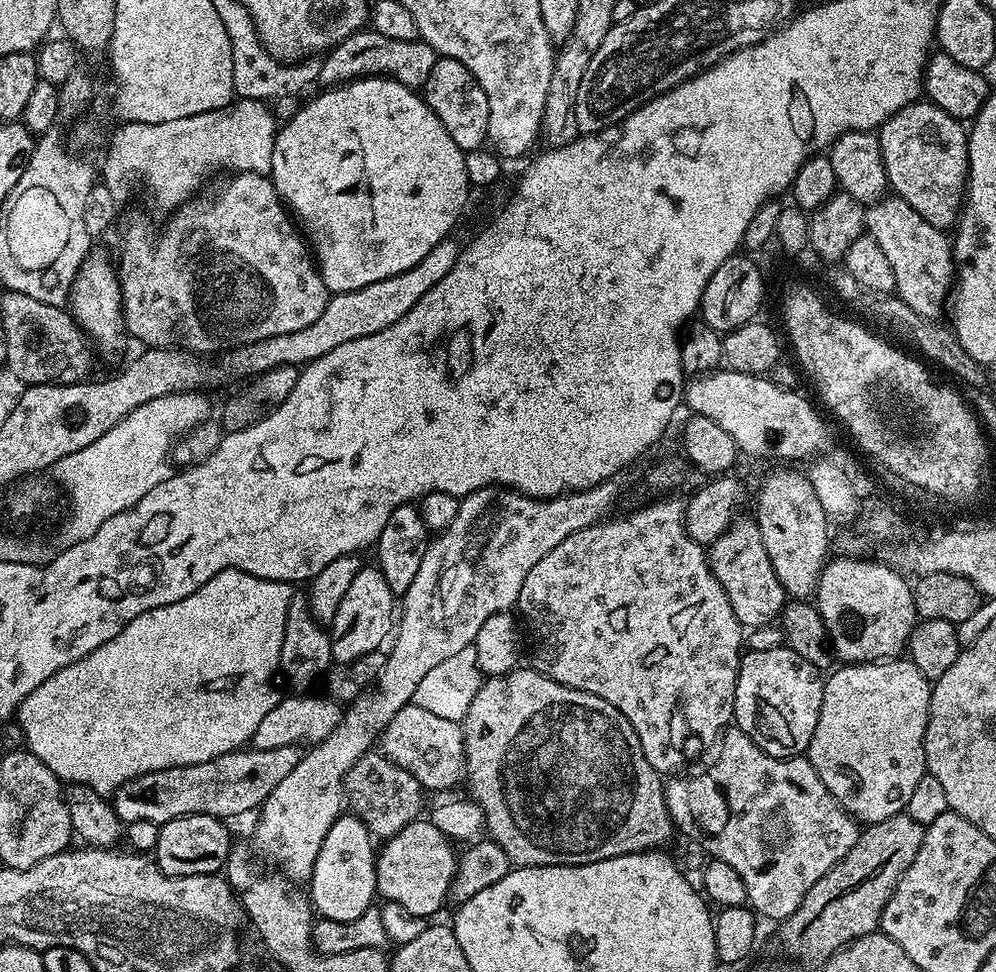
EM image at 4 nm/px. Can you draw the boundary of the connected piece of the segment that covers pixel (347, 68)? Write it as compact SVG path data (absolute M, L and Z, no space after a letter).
M361 30L328 49L319 61L319 83L324 86L339 86L361 76L389 76L391 80L402 82L407 88L420 90L423 89L426 78L430 78L430 70L434 70L437 59L437 52L422 39L399 40L386 38L386 34L371 30Z

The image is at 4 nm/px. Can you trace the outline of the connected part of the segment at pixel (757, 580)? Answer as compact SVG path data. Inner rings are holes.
M737 518L731 526L722 533L707 549L708 564L712 567L714 578L726 590L730 598L730 606L734 606L734 614L738 622L748 630L764 627L773 623L784 611L786 605L786 593L782 582L778 582L778 574L774 574L774 566L770 562L770 554L766 554L766 546L762 543L762 530L758 530L755 519Z

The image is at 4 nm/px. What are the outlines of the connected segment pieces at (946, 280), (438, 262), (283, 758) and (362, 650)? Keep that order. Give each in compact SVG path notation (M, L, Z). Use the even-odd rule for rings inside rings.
M895 194L885 195L883 198L869 203L864 210L864 226L867 235L882 246L891 268L894 270L894 282L896 283L895 295L899 296L902 302L906 302L915 314L929 321L939 321L940 315L945 315L946 305L950 300L950 293L954 283L954 261L952 258L952 240L949 239L941 229L930 226L918 210L914 210L904 200Z
M449 236L430 250L418 266L411 267L402 274L371 283L370 286L364 286L361 290L331 295L321 317L310 326L302 327L301 330L292 331L290 334L278 334L260 339L248 345L247 350L236 352L234 358L226 362L226 368L230 366L230 380L240 380L252 374L258 376L275 366L303 366L345 342L353 341L354 338L369 337L370 334L393 325L417 304L418 298L422 298L427 290L440 282L456 264L462 250L454 240Z
M295 744L278 746L274 750L249 747L247 750L227 752L210 762L198 762L194 766L154 770L150 774L130 778L114 793L116 814L125 825L143 820L162 825L190 814L229 818L244 816L247 812L255 813L274 786L284 781L290 770L298 766L301 755L301 749Z
M361 566L358 574L354 574L354 582L350 582L342 602L338 602L338 614L334 614L332 619L332 659L337 665L351 666L354 661L360 660L366 654L377 651L381 647L380 643L393 635L394 613L398 608L398 600L392 595L379 567L371 567Z

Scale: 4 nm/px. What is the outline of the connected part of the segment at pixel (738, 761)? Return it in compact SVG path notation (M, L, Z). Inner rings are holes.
M735 726L729 727L723 733L722 739L719 741L718 749L720 753L716 756L716 761L712 764L712 769L708 772L708 780L712 784L716 784L716 788L720 791L720 796L716 792L700 792L700 784L696 780L680 780L677 784L669 783L666 788L668 798L668 812L672 816L673 823L677 829L680 828L692 840L700 840L700 844L709 853L711 859L727 862L731 868L742 877L742 883L746 885L746 894L748 895L747 903L750 905L757 917L773 922L785 920L790 914L794 914L794 910L798 910L798 906L802 906L802 898L806 898L806 894L810 890L810 886L814 886L814 882L818 882L818 878L822 878L830 869L834 867L842 858L846 858L846 854L850 854L850 850L854 846L854 842L858 842L862 831L861 825L848 811L840 807L838 801L830 794L830 790L826 790L826 786L822 782L822 778L818 778L818 774L814 770L814 766L804 756L791 756L790 758L774 758L770 754L762 751L754 741L745 734L741 728ZM724 804L724 808L728 813L724 816L720 828L716 824L712 824L712 820L716 820L720 816L720 807Z

